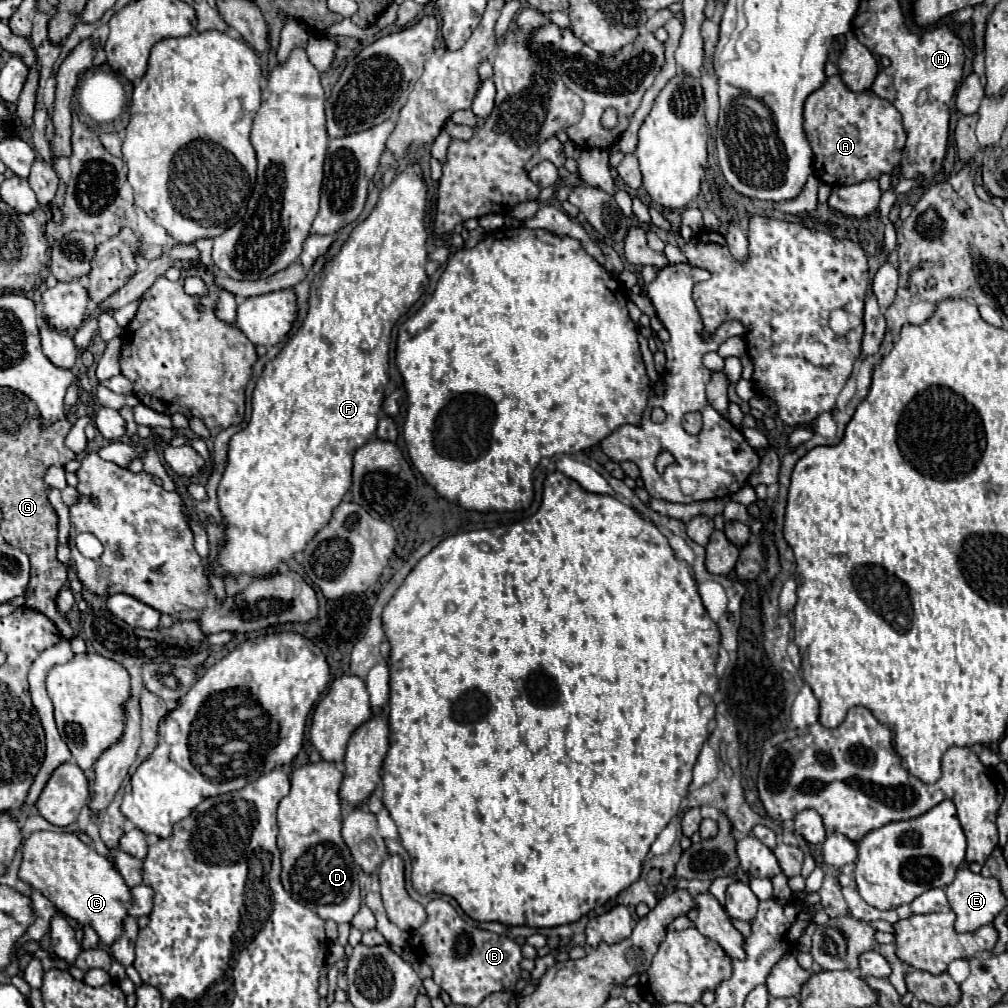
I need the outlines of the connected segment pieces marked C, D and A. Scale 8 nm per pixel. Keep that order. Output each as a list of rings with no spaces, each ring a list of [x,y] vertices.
[[[50,831],[32,833],[26,839],[22,853],[24,861],[18,877],[46,895],[58,911],[82,925],[90,925],[104,945],[112,945],[124,933],[124,919],[128,917],[132,897],[130,887],[110,859],[98,855],[72,833]]]
[[[308,763],[292,771],[290,783],[290,793],[278,805],[282,885],[294,901],[306,905],[324,921],[332,919],[336,923],[350,923],[360,909],[360,867],[354,863],[340,835],[342,809],[338,789],[342,783],[342,771],[336,763]]]
[[[840,75],[828,77],[820,89],[816,89],[804,105],[804,129],[814,149],[814,175],[828,185],[856,185],[866,179],[878,179],[882,173],[892,173],[902,159],[906,133],[902,129],[900,113],[886,99],[880,99],[874,91],[854,93],[850,91]]]

